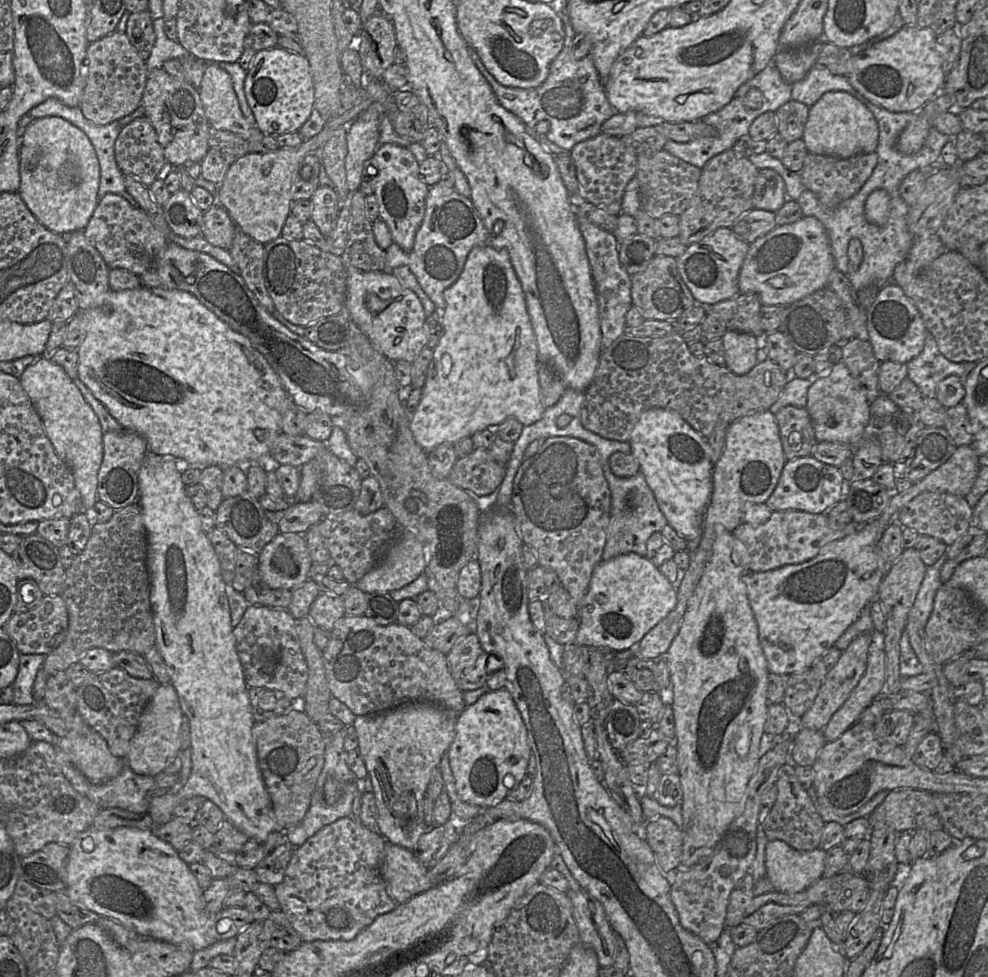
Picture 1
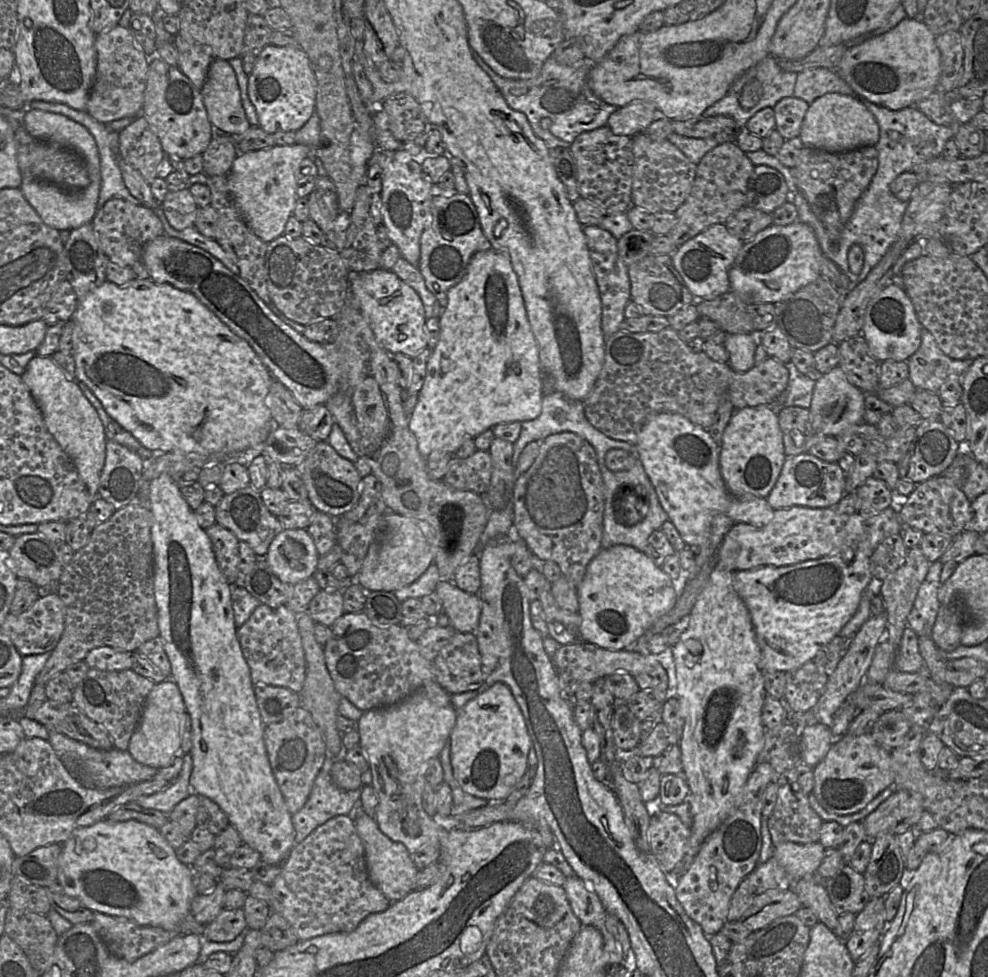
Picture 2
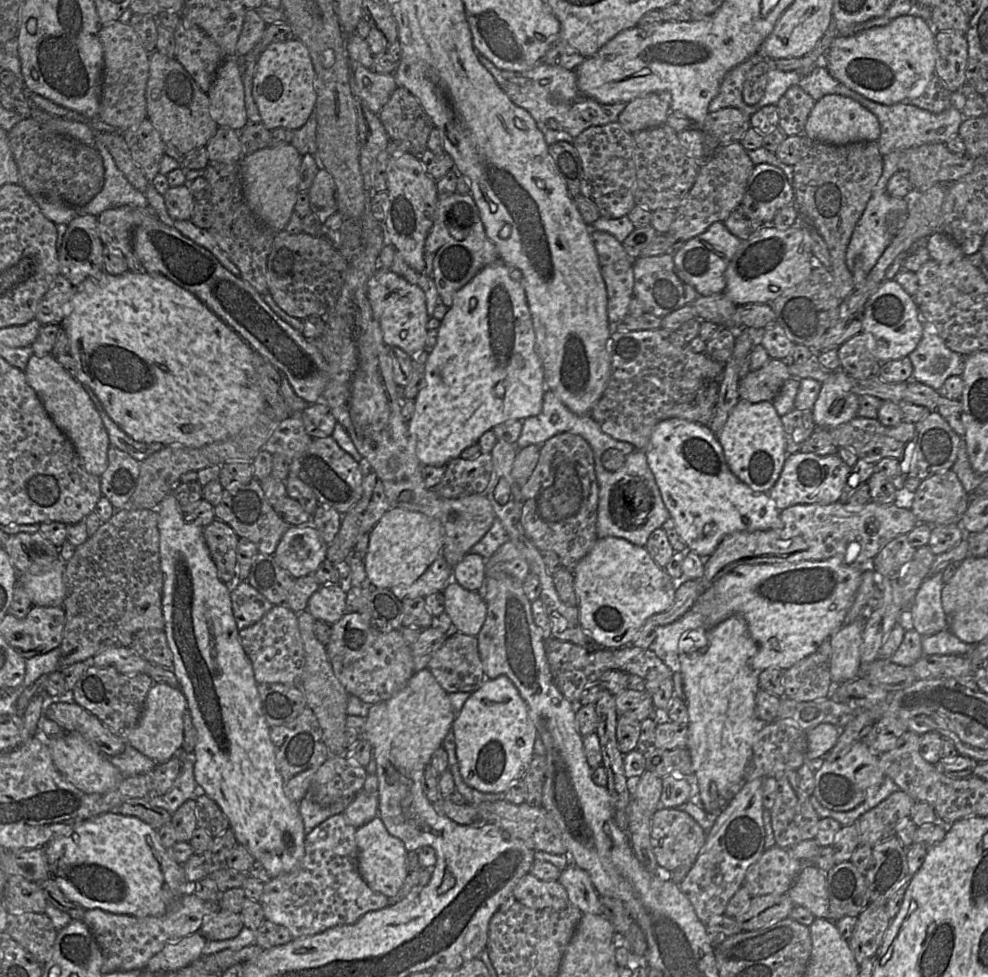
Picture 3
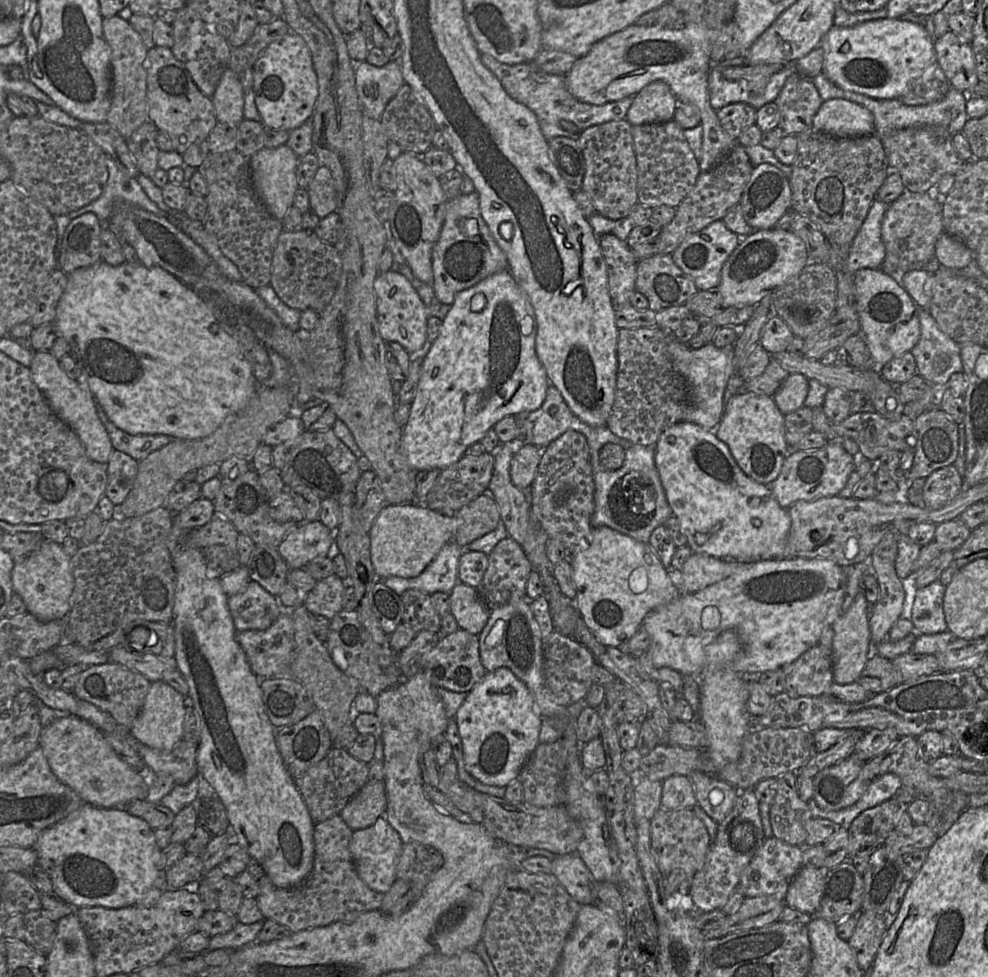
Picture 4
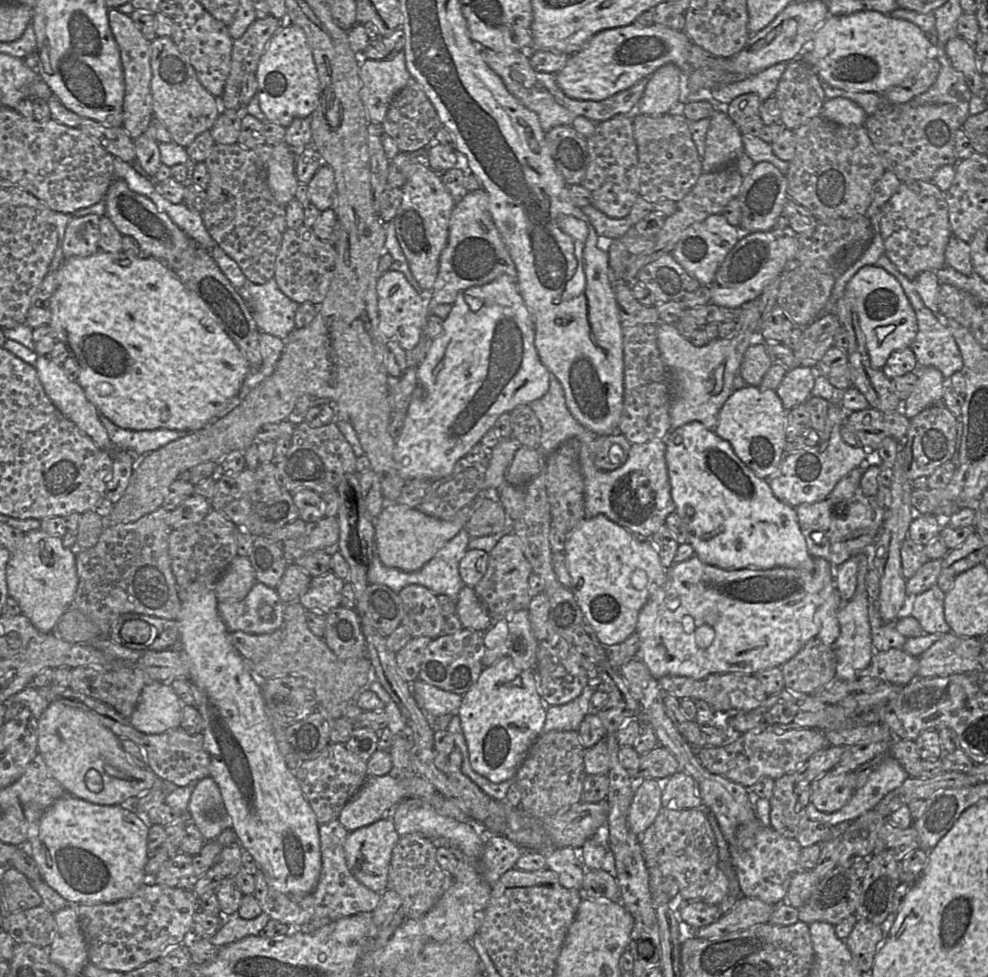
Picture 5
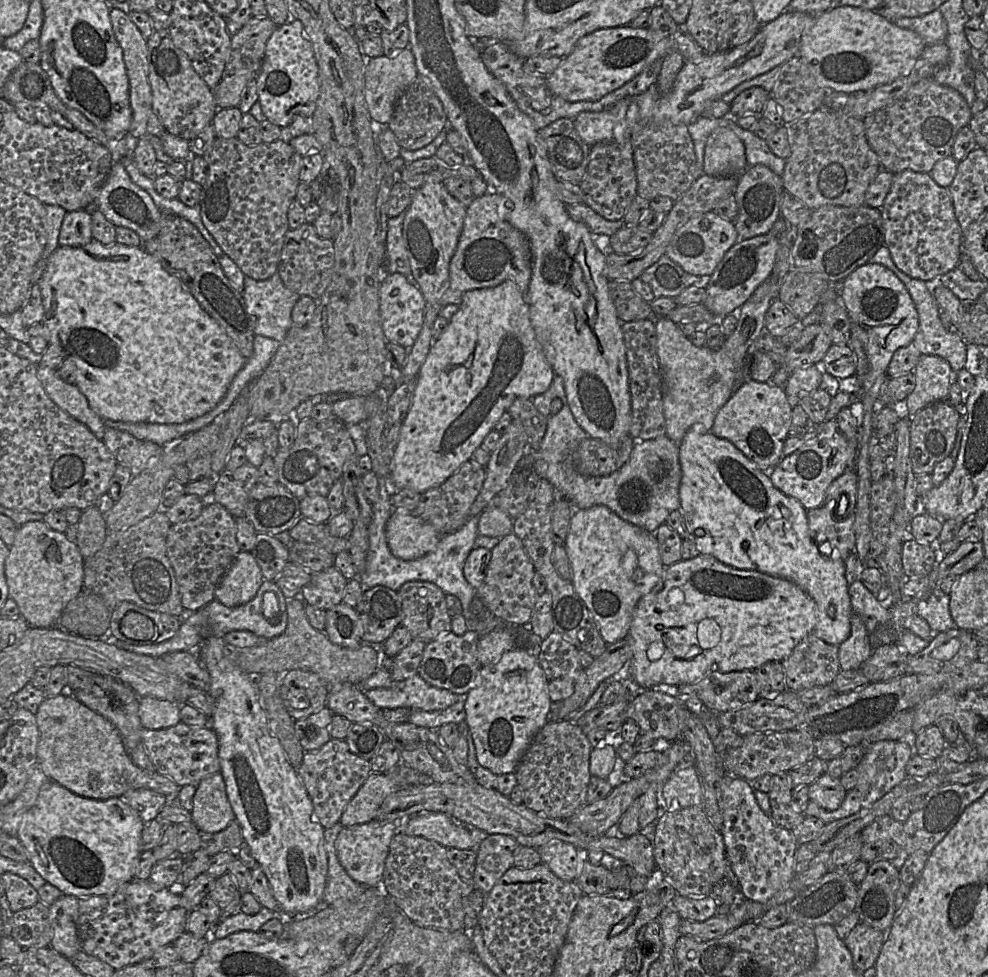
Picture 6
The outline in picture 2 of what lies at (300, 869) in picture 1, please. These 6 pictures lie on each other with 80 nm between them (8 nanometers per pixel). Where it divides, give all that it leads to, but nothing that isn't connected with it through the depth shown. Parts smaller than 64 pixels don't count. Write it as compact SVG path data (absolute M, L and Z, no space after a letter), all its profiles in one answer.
M347 814L329 819L295 844L270 887L273 893L272 912L280 913L289 922L298 941L328 933L351 932L369 914L382 912L391 904L369 878L363 843L354 821Z

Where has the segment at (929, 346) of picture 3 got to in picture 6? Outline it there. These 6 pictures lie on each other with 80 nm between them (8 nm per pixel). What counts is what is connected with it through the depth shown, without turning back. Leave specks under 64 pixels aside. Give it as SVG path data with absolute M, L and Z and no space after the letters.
M884 245L871 259L872 263L881 264L890 269L908 290L918 313L918 331L912 341L922 355L937 355L946 359L953 372L958 372L970 365L970 356L967 343L957 332L948 331L941 321L941 311L934 296L927 288L926 282L912 278L897 268L894 264L889 249Z

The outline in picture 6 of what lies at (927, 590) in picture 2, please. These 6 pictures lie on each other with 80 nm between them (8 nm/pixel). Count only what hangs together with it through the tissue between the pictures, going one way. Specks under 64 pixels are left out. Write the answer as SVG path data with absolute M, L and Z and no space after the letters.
M939 587L920 598L916 614L924 619L934 633L958 628L949 610L950 597Z

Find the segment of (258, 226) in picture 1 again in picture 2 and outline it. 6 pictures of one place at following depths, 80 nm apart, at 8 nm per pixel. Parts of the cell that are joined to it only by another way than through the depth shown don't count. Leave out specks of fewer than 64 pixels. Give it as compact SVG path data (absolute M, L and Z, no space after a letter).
M303 144L274 145L239 154L229 171L228 183L235 204L250 230L266 243L284 234L285 225L293 215L300 163L311 152Z

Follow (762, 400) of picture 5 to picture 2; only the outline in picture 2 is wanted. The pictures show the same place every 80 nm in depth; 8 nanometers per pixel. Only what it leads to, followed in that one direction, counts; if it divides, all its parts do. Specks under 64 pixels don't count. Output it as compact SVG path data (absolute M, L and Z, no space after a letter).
M769 405L734 410L722 435L719 456L720 473L731 495L767 498L777 482L785 459L778 417Z

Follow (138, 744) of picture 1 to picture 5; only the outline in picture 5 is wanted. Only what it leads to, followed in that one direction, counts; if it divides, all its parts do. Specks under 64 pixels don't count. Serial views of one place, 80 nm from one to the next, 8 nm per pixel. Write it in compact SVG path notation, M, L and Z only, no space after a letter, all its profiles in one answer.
M169 683L146 685L129 721L137 731L153 735L180 727L183 704Z

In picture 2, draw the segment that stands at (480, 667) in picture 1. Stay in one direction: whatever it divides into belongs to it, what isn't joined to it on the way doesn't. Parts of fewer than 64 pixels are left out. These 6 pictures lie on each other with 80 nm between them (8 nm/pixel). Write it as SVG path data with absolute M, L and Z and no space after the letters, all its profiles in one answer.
M457 632L440 650L433 664L436 681L451 695L478 690L485 681L474 633Z

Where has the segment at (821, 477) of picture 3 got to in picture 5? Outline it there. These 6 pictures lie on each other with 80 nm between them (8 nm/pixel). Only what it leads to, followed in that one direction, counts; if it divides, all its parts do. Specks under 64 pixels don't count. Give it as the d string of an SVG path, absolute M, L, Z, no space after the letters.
M827 416L824 430L818 432L820 439L817 445L785 454L776 473L766 479L778 500L794 508L801 504L820 502L852 469L860 466L866 469L870 463L876 462L876 451L865 450L861 445L853 447L847 444L842 438L841 427L842 423L834 424Z

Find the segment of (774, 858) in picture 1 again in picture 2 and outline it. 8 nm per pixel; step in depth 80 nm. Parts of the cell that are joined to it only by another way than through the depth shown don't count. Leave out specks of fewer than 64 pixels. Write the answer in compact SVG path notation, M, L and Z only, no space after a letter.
M819 841L808 844L783 842L774 847L773 857L784 868L793 884L805 876L816 875L824 850Z

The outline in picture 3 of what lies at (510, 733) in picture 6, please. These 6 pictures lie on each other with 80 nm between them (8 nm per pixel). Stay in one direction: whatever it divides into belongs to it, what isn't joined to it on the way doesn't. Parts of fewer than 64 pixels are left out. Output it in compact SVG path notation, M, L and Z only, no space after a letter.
M506 676L485 678L482 685L473 691L464 703L452 724L455 737L455 750L460 775L471 788L484 793L503 793L511 784L521 780L533 759L533 745L537 737L536 728L531 721L527 704L517 687Z

